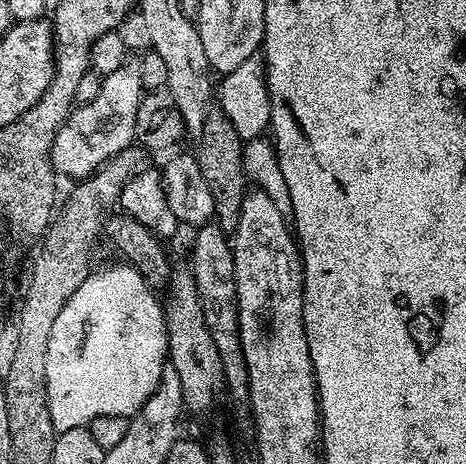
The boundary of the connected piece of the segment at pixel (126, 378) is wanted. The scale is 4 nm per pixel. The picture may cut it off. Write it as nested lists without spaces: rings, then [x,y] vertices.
[[[129,264],[89,273],[74,296],[66,300],[54,328],[46,352],[46,388],[50,420],[57,432],[87,427],[98,416],[131,416],[146,404],[160,384],[166,369],[168,333],[164,327],[164,308],[153,287]]]

